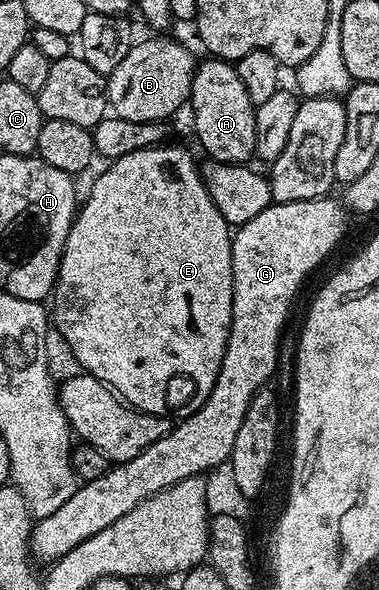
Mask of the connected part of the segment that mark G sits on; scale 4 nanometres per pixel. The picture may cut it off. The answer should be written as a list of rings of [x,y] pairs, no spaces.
[[[327,196],[312,200],[296,200],[295,202],[274,202],[260,216],[252,216],[248,224],[237,227],[233,231],[230,247],[232,248],[232,324],[228,344],[224,352],[224,360],[220,364],[220,372],[216,376],[216,384],[212,384],[212,392],[208,400],[196,412],[181,419],[156,444],[144,448],[140,456],[132,456],[132,460],[111,465],[104,476],[91,482],[82,482],[76,492],[61,508],[56,508],[52,516],[44,516],[33,523],[30,532],[30,553],[35,559],[53,564],[57,558],[72,552],[76,544],[96,536],[96,532],[104,532],[108,524],[116,524],[120,516],[126,516],[136,508],[136,504],[145,498],[152,497],[164,488],[172,488],[172,484],[180,484],[180,480],[197,478],[205,475],[205,470],[214,470],[218,465],[229,463],[232,444],[236,444],[236,435],[240,432],[240,424],[244,424],[244,412],[248,412],[248,404],[258,395],[259,390],[274,374],[278,366],[278,345],[282,342],[282,329],[286,326],[286,317],[290,314],[290,305],[302,286],[302,281],[333,252],[346,230],[348,211],[337,197]]]

